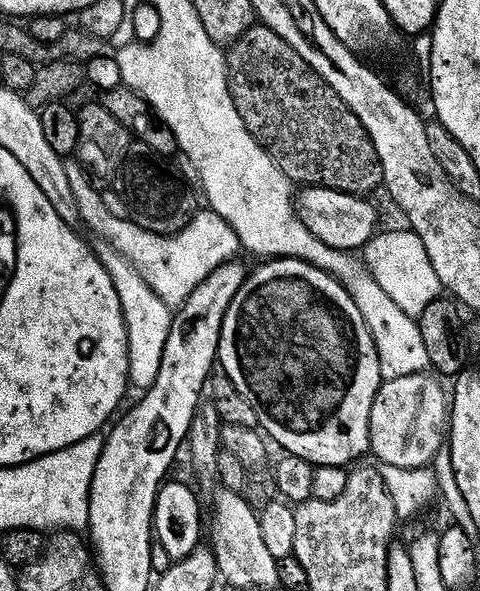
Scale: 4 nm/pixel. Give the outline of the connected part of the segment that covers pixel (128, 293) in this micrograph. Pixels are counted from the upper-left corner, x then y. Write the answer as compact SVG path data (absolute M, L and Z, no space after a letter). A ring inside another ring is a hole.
M97 239L92 242L91 249L99 263L103 263L107 275L111 275L111 283L123 307L129 348L129 383L133 388L131 397L134 402L139 402L145 398L155 379L159 379L159 367L163 367L163 351L167 347L167 335L171 335L175 313L163 299L159 299L159 295L155 295L155 291L151 291L141 272L122 253L115 251L111 243Z

